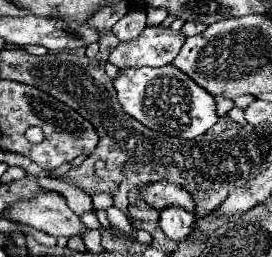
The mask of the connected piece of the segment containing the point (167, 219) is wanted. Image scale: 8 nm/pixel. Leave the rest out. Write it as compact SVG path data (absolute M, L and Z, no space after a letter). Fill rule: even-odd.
M170 205L160 211L160 229L172 241L182 241L194 225L194 215L178 205Z

